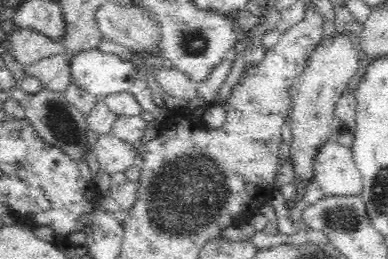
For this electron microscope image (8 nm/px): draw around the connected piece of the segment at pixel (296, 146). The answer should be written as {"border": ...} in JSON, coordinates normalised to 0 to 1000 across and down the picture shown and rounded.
{"border":[[[871,127],[853,154],[830,154],[791,228],[791,251],[765,317],[768,359],[753,378],[747,425],[747,452],[755,463],[750,479],[755,537],[745,556],[745,614],[768,710],[786,718],[789,734],[804,703],[814,707],[812,618],[822,587],[845,544],[863,537],[853,490],[861,409],[887,332],[902,317],[923,263],[920,185],[928,178],[918,178],[915,162],[918,154],[902,135]]]}

